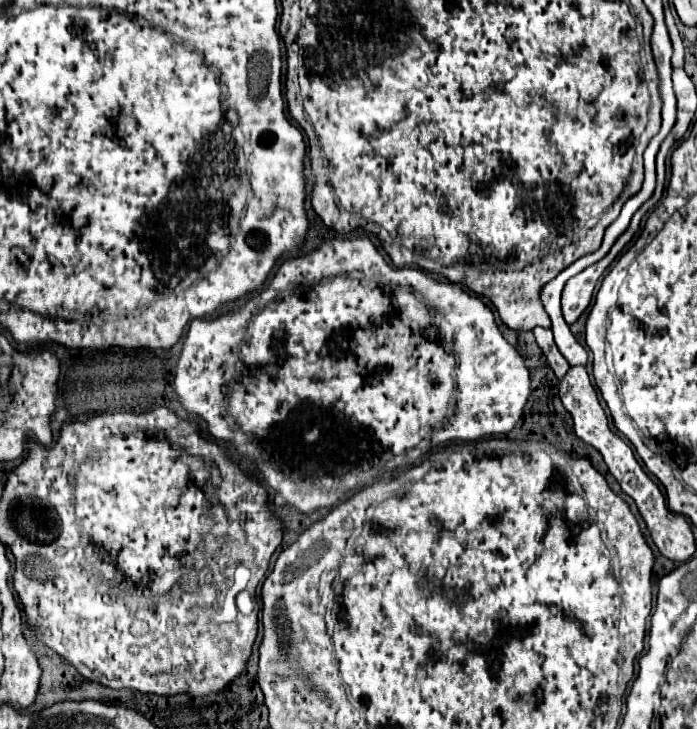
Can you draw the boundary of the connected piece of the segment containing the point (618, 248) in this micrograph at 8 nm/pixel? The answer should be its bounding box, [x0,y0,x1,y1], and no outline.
[562,192,658,324]

